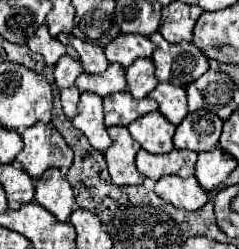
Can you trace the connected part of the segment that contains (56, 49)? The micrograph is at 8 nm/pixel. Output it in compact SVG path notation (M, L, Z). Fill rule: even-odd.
M40 26L38 30L36 30L36 34L32 36L32 38L28 38L28 48L32 50L32 52L38 52L42 58L44 58L44 64L46 66L54 66L62 56L70 56L70 58L78 58L78 54L72 50L72 48L68 48L68 46L64 46L60 40L56 40L56 38L52 38L50 34L48 34L48 28L46 26Z

